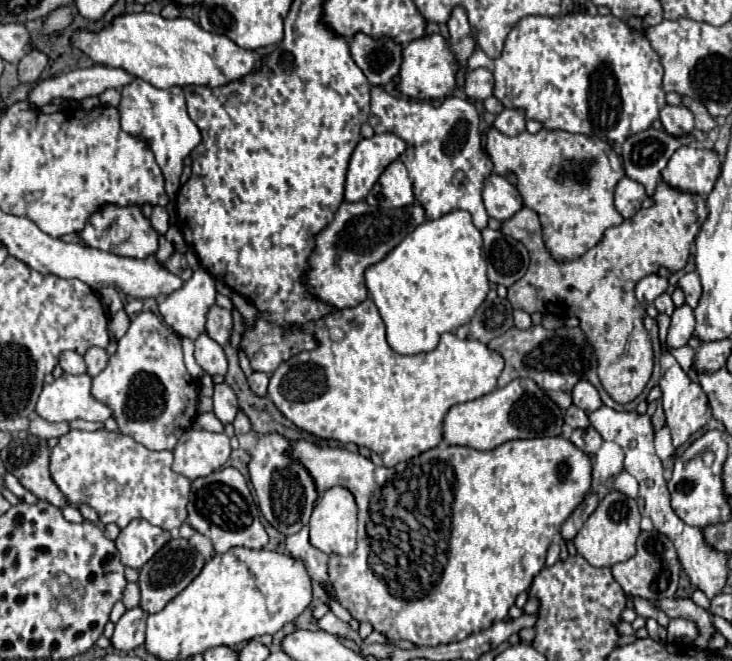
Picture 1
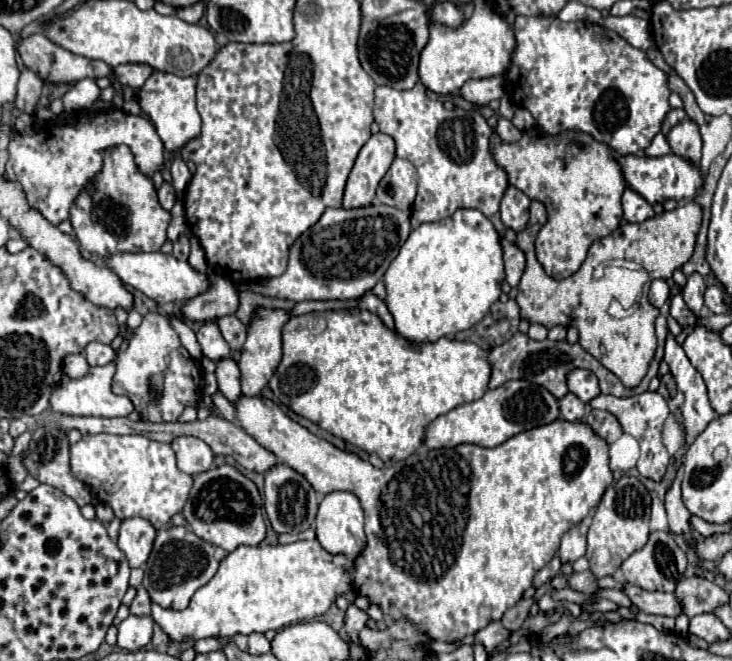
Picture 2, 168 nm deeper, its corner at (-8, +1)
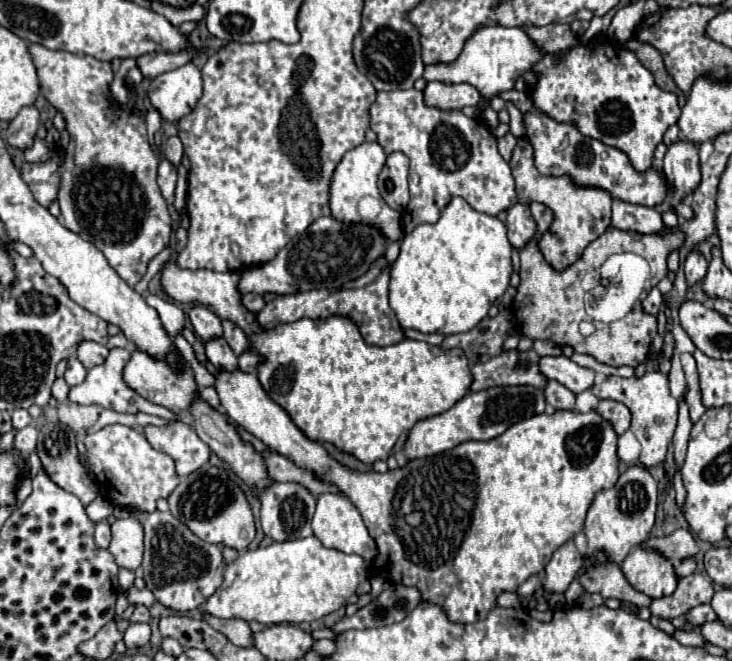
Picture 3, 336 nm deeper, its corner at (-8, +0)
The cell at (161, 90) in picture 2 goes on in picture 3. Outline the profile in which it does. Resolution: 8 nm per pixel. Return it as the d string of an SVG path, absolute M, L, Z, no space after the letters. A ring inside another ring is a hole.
M187 63L155 77L151 81L149 99L163 119L179 121L197 105L201 93L201 71L193 63Z

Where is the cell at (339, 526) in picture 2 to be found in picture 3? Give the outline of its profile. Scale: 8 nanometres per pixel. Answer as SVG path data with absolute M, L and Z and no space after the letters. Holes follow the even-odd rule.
M325 493L317 499L317 511L313 515L313 533L315 537L327 547L327 549L337 549L343 553L355 553L361 555L367 561L373 561L377 557L377 545L373 537L367 533L367 527L357 511L357 507L345 497L345 495L335 495L335 493Z

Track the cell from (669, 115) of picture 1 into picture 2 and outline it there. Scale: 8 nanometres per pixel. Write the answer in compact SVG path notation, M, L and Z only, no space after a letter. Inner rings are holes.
M685 118L681 122L677 122L671 132L667 134L667 140L671 144L671 150L687 160L691 160L693 164L699 164L701 158L701 134L699 134L699 126L695 124L695 120Z

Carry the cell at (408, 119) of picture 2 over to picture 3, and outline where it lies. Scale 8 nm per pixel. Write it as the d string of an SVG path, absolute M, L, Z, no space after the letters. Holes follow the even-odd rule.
M417 89L377 92L377 99L371 105L369 115L371 115L371 129L377 133L377 143L385 149L385 153L401 151L410 160L410 201L403 217L403 227L407 233L421 223L437 221L439 211L443 209L443 205L447 205L447 201L451 201L451 197L463 197L475 211L485 215L499 215L517 201L511 169L503 161L503 157L499 157L495 137L481 121L469 119L461 111L441 111L435 107L427 107L423 103L423 93Z

